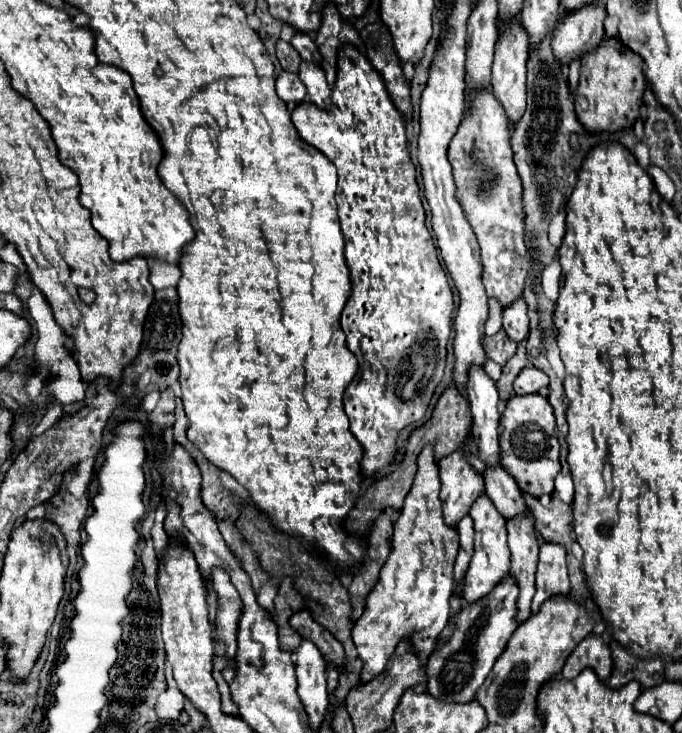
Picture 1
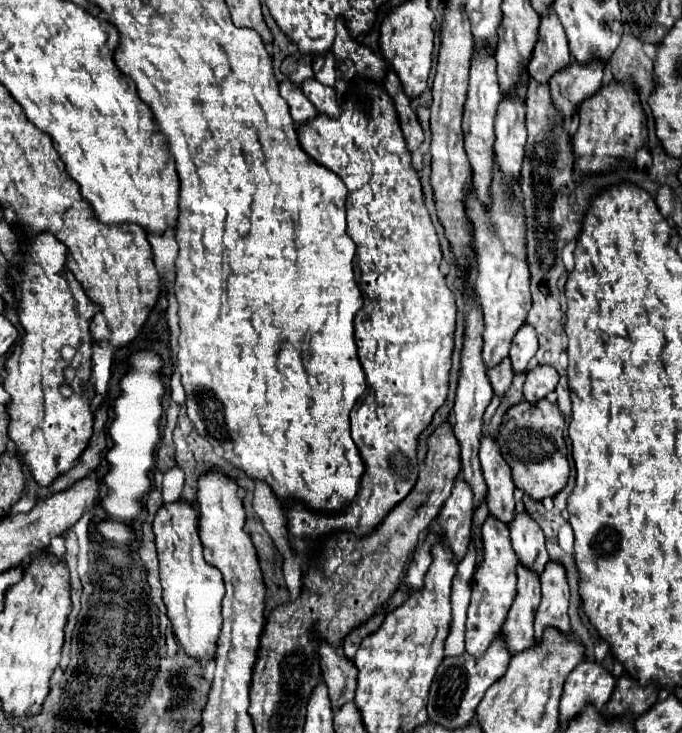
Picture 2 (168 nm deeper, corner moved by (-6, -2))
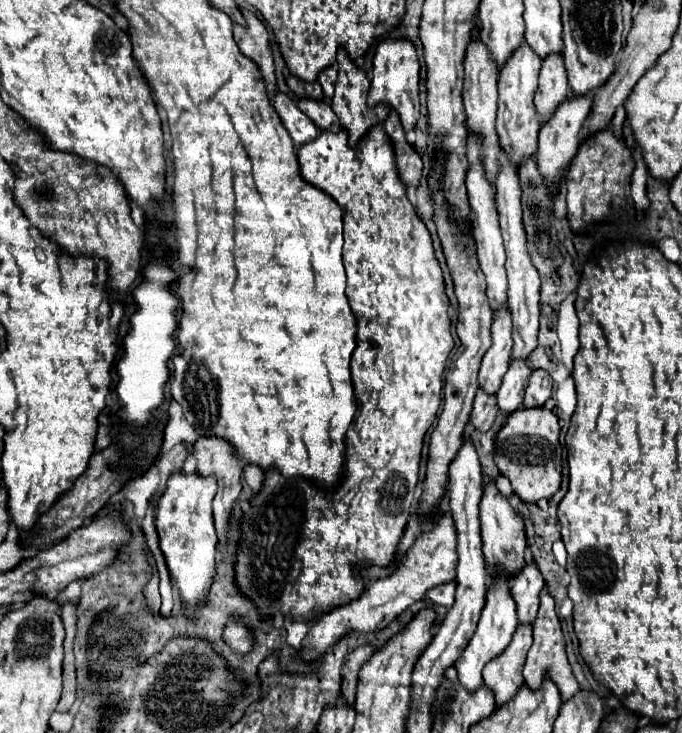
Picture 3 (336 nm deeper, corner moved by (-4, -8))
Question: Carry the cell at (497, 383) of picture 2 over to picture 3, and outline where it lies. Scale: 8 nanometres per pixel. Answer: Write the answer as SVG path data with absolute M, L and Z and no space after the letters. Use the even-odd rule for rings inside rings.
M481 388L477 390L477 396L475 396L475 402L473 402L473 412L471 412L471 424L485 432L491 428L495 416L499 412L499 406L495 404L495 396L487 396L485 392L481 392Z

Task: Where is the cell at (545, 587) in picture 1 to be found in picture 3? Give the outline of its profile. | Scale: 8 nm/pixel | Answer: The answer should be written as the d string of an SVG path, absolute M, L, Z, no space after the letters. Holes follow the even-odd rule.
M545 586L543 592L541 592L541 608L539 608L539 614L535 618L535 624L533 624L533 646L527 654L527 662L525 662L525 682L529 688L539 688L541 682L543 682L543 676L549 674L553 678L553 682L557 684L559 692L561 692L561 698L563 700L569 700L577 690L579 690L579 684L575 680L575 676L571 674L571 666L567 662L567 654L565 654L565 638L563 638L563 630L561 630L561 622L559 622L559 616L555 612L555 600L551 598L549 594L549 588Z

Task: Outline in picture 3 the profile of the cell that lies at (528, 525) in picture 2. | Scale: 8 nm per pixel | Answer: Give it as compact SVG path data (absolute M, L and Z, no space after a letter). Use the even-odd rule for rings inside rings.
M535 562L525 564L513 578L513 596L517 602L519 622L533 622L539 610L539 594L545 586L545 580Z

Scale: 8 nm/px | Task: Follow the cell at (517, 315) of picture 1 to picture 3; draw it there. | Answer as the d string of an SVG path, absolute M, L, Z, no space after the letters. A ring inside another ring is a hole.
M511 360L511 366L507 370L507 374L503 376L503 384L497 392L497 404L501 412L513 412L517 408L521 408L523 402L523 394L525 388L529 384L529 376L531 376L531 368L527 366L527 360Z

